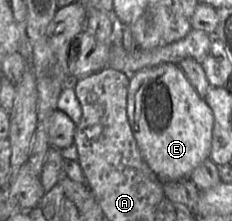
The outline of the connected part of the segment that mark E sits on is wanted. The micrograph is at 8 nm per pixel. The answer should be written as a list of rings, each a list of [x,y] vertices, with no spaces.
[[[163,63],[130,76],[127,116],[143,159],[163,182],[190,178],[192,171],[209,158],[213,112],[179,65]]]

